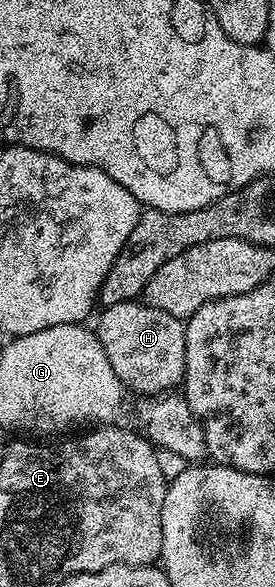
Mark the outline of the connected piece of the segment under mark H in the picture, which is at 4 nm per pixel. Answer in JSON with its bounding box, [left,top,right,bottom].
[94,301,186,397]

